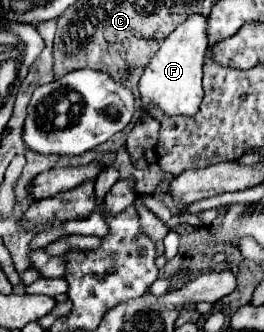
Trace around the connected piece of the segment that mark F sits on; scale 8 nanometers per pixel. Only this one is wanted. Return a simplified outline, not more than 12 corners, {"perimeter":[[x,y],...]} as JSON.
{"perimeter":[[190,16],[140,78],[142,108],[192,116],[202,102],[204,16]]}

